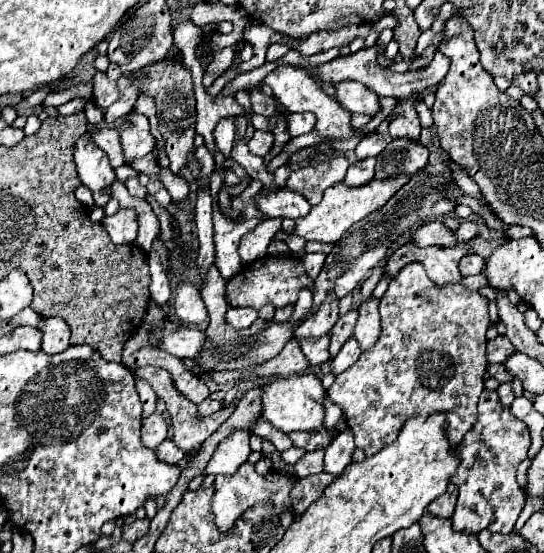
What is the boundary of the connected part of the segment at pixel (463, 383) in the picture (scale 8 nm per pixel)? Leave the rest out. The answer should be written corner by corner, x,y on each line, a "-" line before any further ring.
417,262
407,264
391,282
381,298
381,336
361,354
353,368
339,374
327,390
329,398
341,406
349,430
355,436
355,446
367,456
377,454
383,446
393,444
405,420
429,412
447,414
447,438
451,446
459,446
465,432
477,420
477,400
483,390
483,376
487,372
487,328
491,324
487,300
461,284
437,286
433,284
423,266

